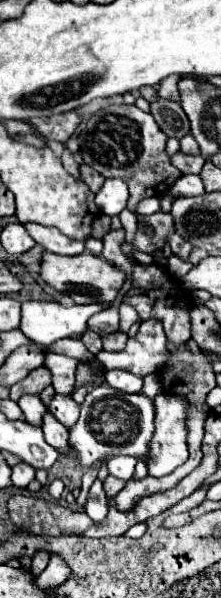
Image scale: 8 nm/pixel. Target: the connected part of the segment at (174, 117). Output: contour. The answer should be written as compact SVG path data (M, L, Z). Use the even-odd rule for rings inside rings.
M157 99L155 103L151 103L151 115L167 137L183 139L185 135L189 135L189 119L179 103Z

